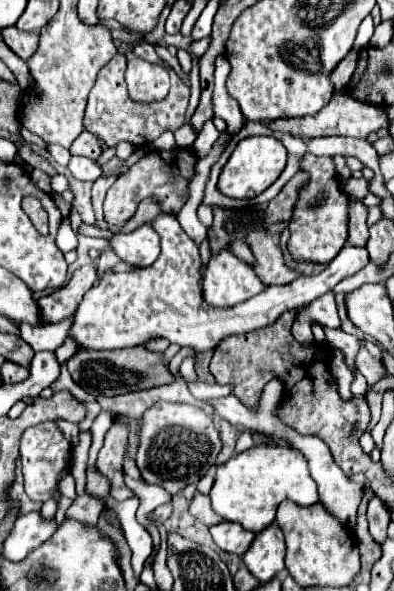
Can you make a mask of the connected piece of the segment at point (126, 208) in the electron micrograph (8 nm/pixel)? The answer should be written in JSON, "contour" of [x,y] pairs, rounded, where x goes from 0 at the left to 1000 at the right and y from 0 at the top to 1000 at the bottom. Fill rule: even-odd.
{"contour":[[[444,252],[444,255],[383,255],[373,259],[353,276],[332,279],[317,296],[307,296],[282,320],[272,323],[266,343],[261,343],[261,364],[277,384],[287,381],[312,381],[327,374],[348,354],[348,343],[368,333],[393,333],[414,347],[414,360],[439,360],[449,364],[454,354],[464,350],[464,316],[480,313],[490,299],[490,286],[500,276],[500,262],[475,252]],[[470,303],[470,313],[464,313]]]}

